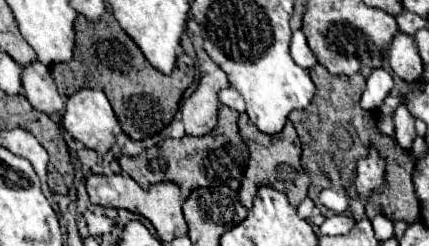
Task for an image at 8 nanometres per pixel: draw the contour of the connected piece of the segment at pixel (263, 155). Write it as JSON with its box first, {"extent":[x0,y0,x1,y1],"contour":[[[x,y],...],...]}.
{"extent":[239,113,309,209],"contour":[[[241,113],[239,117],[239,133],[243,137],[243,141],[249,147],[249,165],[245,171],[245,179],[241,183],[241,191],[239,191],[239,199],[243,203],[243,207],[251,209],[253,197],[257,193],[259,187],[269,185],[277,191],[283,191],[289,197],[291,205],[299,205],[305,197],[307,197],[307,187],[309,187],[309,177],[301,167],[301,141],[295,133],[295,127],[291,121],[287,121],[287,125],[283,127],[281,133],[277,135],[267,135],[261,133],[247,117],[247,113]]]}

